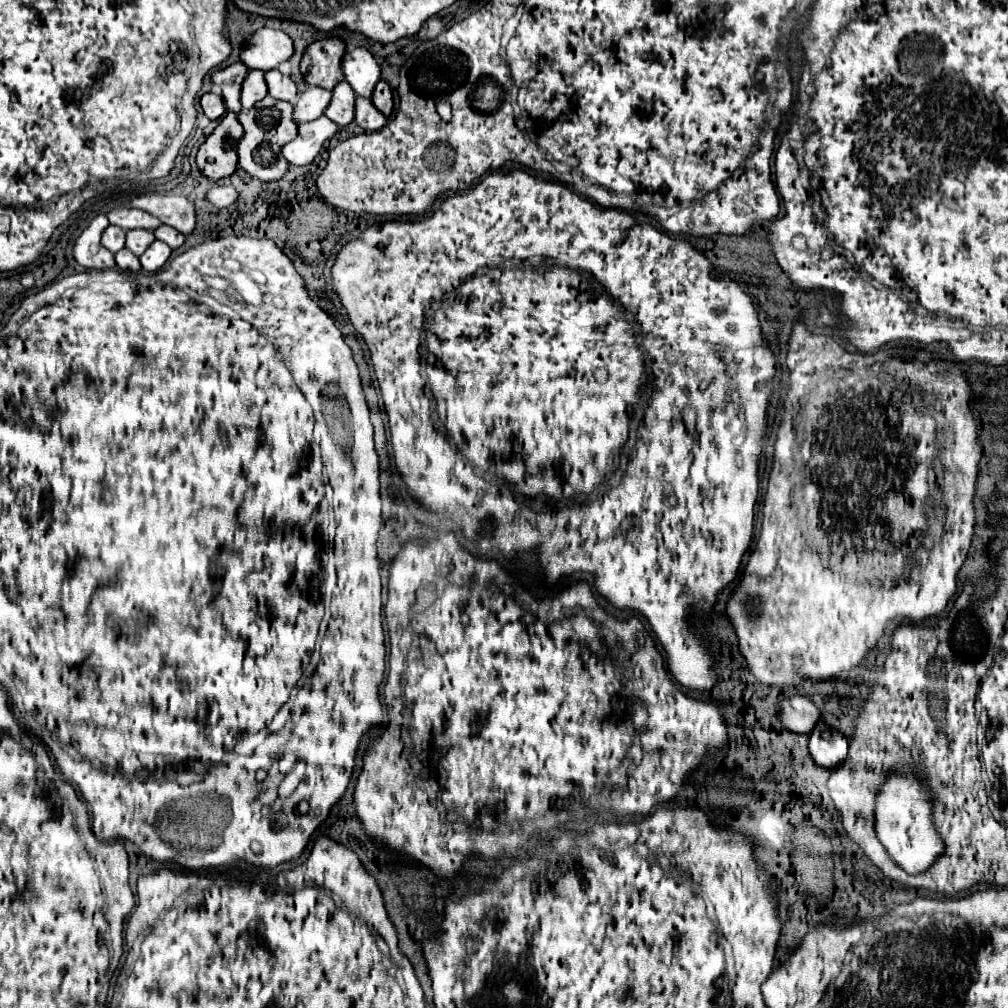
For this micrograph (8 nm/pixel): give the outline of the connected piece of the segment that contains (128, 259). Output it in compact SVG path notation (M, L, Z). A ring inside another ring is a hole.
M123 248L123 250L119 250L119 252L115 254L115 262L117 262L117 268L127 270L127 272L139 272L139 270L141 270L139 258L133 256L133 252L129 252L127 248Z

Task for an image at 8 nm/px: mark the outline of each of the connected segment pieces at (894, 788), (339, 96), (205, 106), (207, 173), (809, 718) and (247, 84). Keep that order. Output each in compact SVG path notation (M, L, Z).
M897 764L887 770L885 782L877 788L875 834L889 858L907 874L921 874L945 854L945 842L933 822L933 796L925 786L927 774L921 764Z
M341 82L333 88L331 102L323 114L337 126L347 126L349 122L353 122L353 100L355 100L353 90L349 88L349 84Z
M211 92L203 94L201 100L199 100L199 104L201 104L203 114L209 120L217 120L217 118L221 118L225 114L225 106L221 104L221 96L217 96L217 94L211 94Z
M223 116L215 132L201 144L197 152L197 168L209 180L221 180L231 176L237 168L237 156L233 144L241 136L241 124L237 116Z
M795 694L777 704L777 716L785 730L809 734L809 728L813 728L813 724L819 720L819 710L807 696Z
M253 70L245 76L243 84L241 84L241 104L245 110L253 108L253 104L261 98L267 96L267 88L265 88L265 78L261 70Z

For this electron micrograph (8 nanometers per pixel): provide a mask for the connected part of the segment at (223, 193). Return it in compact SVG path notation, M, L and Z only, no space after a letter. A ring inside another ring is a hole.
M213 186L207 192L207 202L215 208L227 208L237 200L237 192L233 190L233 186Z

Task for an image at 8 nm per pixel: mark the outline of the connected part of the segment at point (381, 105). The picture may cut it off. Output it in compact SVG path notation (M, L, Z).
M379 80L379 82L377 82L371 102L373 102L373 106L375 106L381 114L385 114L385 116L389 118L389 114L391 114L391 110L393 110L393 92L391 92L391 88L389 88L389 84L387 84L385 80Z

